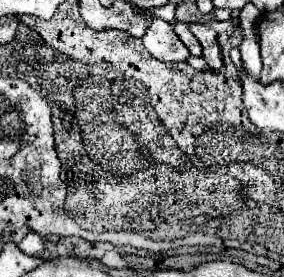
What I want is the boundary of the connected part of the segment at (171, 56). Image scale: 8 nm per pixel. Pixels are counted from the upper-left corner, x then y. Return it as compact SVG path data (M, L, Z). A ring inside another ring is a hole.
M152 19L150 21L148 31L142 37L142 43L156 59L166 61L166 63L186 61L190 57L184 43L176 37L172 25L162 21L162 19Z

